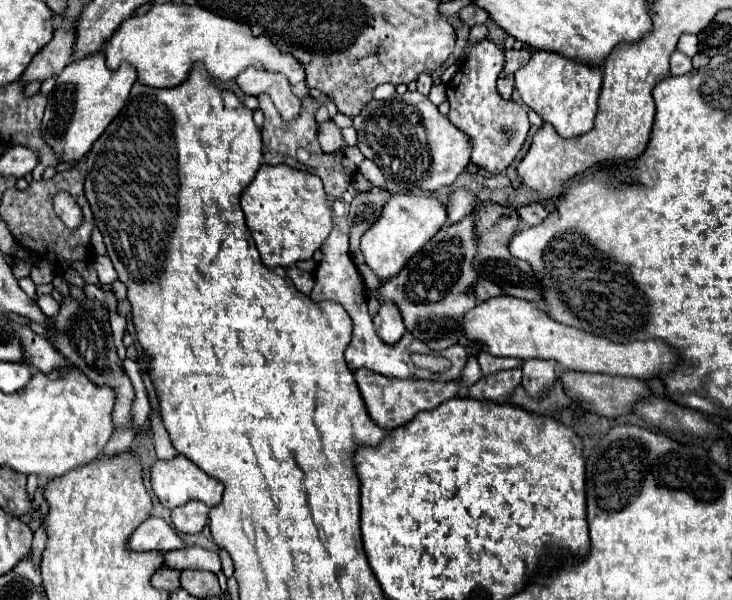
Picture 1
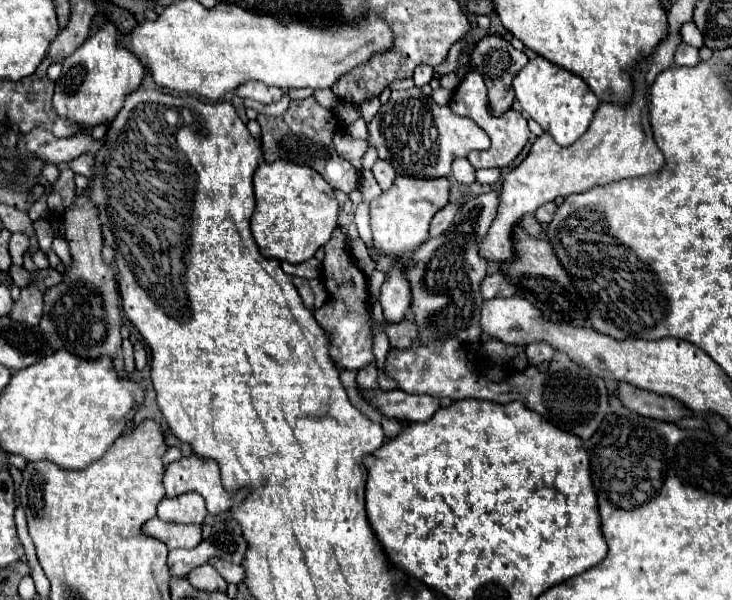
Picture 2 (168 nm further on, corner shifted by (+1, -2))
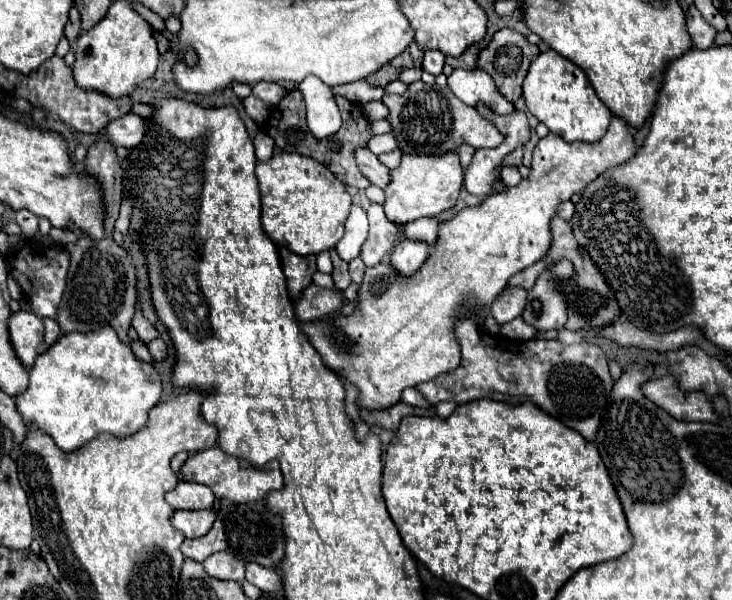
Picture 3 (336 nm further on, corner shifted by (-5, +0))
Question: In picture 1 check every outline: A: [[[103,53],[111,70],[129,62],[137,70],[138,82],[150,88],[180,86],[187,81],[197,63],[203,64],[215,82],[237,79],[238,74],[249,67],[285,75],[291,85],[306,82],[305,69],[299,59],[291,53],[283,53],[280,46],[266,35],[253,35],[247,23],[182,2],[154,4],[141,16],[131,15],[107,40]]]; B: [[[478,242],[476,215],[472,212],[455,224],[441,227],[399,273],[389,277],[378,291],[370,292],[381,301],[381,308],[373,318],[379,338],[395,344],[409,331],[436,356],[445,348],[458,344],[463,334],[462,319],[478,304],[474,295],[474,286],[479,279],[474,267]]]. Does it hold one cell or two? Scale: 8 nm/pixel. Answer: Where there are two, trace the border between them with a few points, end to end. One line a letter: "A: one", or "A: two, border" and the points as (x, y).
A: one
B: two, border (381, 302), (384, 299), (389, 299), (394, 303), (400, 312), (406, 330)

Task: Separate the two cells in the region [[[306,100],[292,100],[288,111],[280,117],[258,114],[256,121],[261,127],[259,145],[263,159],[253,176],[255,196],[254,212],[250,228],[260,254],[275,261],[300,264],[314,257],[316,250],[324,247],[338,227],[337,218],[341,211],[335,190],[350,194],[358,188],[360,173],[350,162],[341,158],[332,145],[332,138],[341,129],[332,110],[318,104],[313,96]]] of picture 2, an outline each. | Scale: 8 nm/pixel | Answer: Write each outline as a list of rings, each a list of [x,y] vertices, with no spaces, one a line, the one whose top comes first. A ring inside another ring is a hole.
[[[313,96],[306,100],[292,100],[288,111],[280,117],[258,114],[256,121],[261,127],[259,145],[265,162],[285,160],[293,164],[309,166],[316,170],[334,190],[350,194],[358,188],[360,173],[350,162],[341,158],[332,145],[332,138],[341,129],[332,110],[318,104]]]
[[[285,160],[259,163],[253,176],[253,190],[255,205],[250,228],[264,258],[292,264],[310,260],[338,227],[341,208],[335,190],[309,166]]]

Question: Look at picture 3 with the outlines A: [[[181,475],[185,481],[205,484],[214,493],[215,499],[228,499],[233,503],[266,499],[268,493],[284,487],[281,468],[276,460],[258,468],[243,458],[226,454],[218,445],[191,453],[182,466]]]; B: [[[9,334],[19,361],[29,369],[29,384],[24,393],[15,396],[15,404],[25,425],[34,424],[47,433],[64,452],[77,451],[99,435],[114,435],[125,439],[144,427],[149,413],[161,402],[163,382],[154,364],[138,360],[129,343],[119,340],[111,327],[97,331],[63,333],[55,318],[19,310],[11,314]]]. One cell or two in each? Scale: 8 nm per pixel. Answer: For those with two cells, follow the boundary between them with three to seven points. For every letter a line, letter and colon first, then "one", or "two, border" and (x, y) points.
A: one
B: two, border (63, 334), (36, 358), (29, 369)

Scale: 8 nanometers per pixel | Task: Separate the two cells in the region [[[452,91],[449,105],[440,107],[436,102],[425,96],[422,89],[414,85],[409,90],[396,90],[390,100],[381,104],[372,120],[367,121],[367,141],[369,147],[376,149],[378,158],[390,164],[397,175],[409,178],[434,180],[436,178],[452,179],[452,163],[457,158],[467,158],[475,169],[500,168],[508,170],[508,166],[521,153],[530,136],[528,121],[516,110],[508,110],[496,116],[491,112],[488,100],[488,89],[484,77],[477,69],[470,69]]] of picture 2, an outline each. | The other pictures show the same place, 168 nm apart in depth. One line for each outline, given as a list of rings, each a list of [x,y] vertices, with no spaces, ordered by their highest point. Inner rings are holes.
[[[470,69],[464,78],[458,84],[458,87],[452,91],[449,107],[454,114],[459,114],[476,122],[481,130],[490,137],[491,145],[489,150],[473,151],[467,156],[468,162],[475,169],[500,168],[503,171],[508,170],[508,166],[521,153],[530,136],[528,121],[522,114],[516,110],[508,110],[505,114],[496,116],[491,112],[488,100],[488,89],[484,77],[477,69]]]
[[[414,85],[409,90],[396,90],[391,93],[390,100],[381,104],[372,120],[367,121],[367,141],[369,147],[376,149],[378,158],[390,164],[397,175],[409,178],[434,180],[436,178],[452,179],[452,163],[457,158],[467,158],[473,151],[489,150],[490,137],[480,126],[465,116],[454,114],[449,105],[440,107],[436,102],[425,96],[422,89]]]

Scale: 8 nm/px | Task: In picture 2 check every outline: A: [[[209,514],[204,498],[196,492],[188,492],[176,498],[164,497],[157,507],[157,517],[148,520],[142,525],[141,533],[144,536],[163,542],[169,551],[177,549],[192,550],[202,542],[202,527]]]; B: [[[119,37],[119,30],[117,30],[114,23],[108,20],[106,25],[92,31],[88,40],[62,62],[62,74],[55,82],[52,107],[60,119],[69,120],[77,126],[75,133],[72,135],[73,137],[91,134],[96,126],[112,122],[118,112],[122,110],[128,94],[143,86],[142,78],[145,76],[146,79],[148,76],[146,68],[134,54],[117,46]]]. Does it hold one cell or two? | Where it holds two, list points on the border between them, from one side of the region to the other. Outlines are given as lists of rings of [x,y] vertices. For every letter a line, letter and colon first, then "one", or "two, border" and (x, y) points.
A: two, border (157, 517), (172, 523), (200, 525)
B: one

